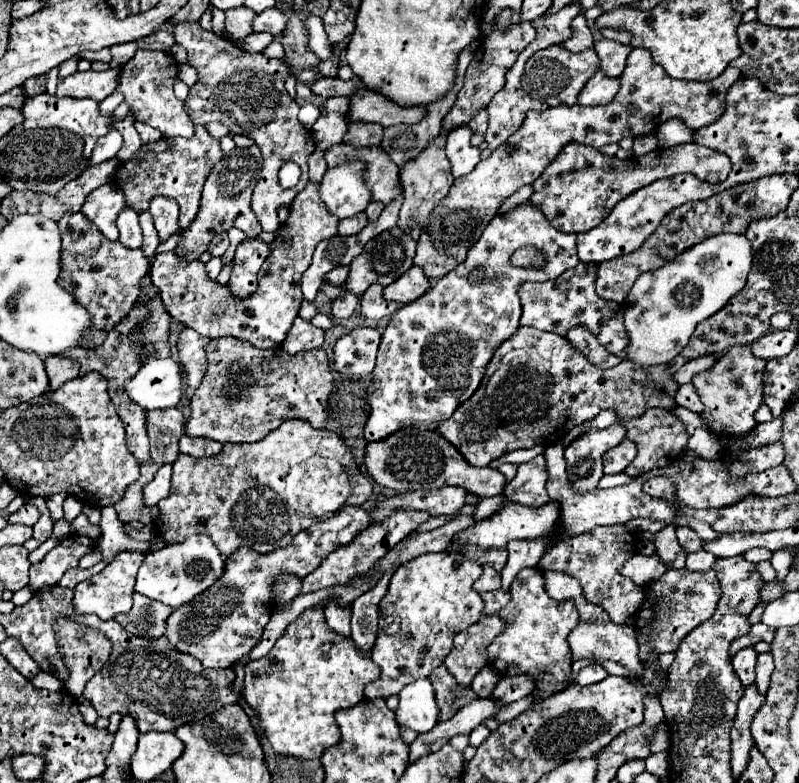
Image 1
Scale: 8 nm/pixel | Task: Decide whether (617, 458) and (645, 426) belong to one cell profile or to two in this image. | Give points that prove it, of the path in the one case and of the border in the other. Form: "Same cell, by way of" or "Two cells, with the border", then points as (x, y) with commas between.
Two cells, with the border (624, 473), (624, 471), (631, 465), (631, 462), (633, 462), (633, 460), (635, 459), (638, 450), (637, 445), (634, 443), (633, 440), (625, 439)

